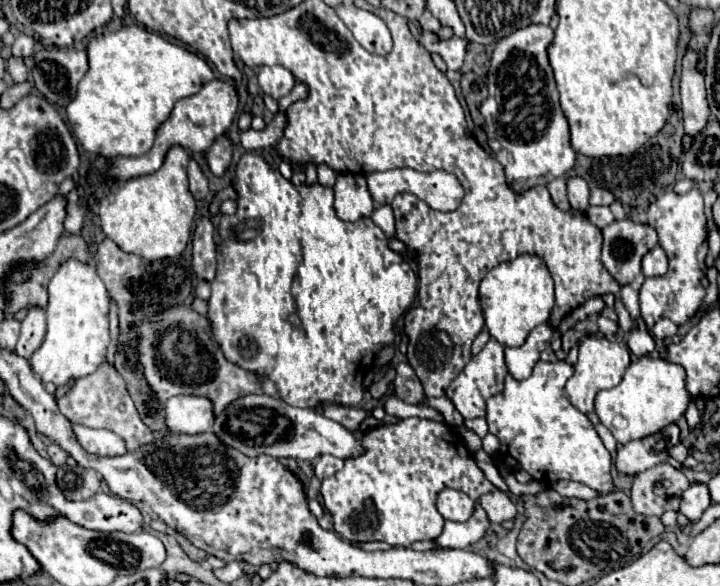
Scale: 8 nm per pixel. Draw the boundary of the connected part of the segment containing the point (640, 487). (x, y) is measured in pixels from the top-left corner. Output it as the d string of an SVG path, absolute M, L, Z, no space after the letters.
M658 464L636 474L632 484L632 506L644 516L662 516L666 510L678 510L682 492L690 486L686 476L670 464Z

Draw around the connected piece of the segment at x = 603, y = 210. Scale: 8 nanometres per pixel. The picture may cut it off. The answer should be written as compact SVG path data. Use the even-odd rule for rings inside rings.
M590 206L586 210L586 214L588 214L588 220L594 226L598 226L598 228L604 228L604 226L608 226L614 220L614 216L612 216L612 212L610 212L608 206Z

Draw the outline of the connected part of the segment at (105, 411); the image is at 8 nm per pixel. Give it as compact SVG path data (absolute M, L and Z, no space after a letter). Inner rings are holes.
M104 362L94 374L76 380L74 386L58 400L58 408L72 424L84 424L88 428L104 428L118 434L120 438L124 438L128 450L136 450L154 440L150 428L140 420L140 414L136 412L136 406L128 394L124 378L110 362Z

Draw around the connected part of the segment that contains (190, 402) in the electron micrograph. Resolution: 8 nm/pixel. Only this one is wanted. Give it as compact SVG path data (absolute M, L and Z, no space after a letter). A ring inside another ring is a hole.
M174 396L164 404L164 412L172 434L202 434L214 420L212 402L206 396Z

